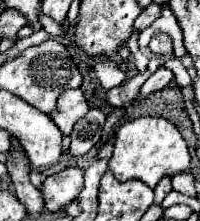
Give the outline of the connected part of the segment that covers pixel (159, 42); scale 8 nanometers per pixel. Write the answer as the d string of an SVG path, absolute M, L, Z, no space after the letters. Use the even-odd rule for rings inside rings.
M155 33L155 35L151 37L149 49L151 49L155 55L163 57L163 59L173 57L173 41L171 41L171 37L169 37L167 33Z

